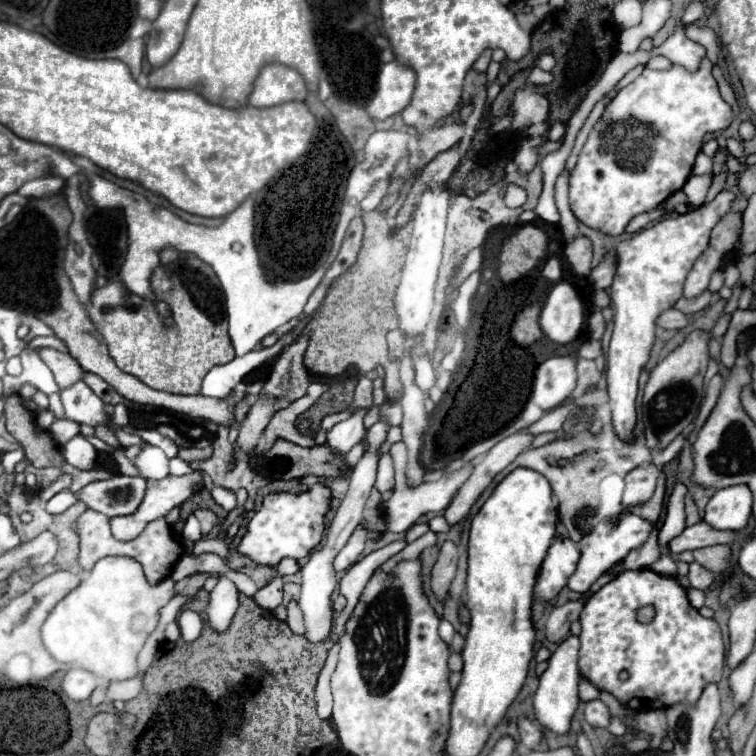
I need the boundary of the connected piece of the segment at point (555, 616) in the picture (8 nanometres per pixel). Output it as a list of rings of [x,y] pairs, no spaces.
[[[581,600],[567,602],[565,606],[553,608],[553,612],[549,614],[547,626],[545,626],[545,638],[549,642],[561,642],[561,640],[565,640],[567,634],[569,634],[571,622],[575,622],[579,618],[581,610],[583,610]]]

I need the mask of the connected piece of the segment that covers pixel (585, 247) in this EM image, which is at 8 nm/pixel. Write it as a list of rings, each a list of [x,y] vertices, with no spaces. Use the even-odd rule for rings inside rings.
[[[577,236],[563,248],[563,260],[567,260],[571,270],[579,276],[587,276],[591,272],[591,258],[593,258],[593,248],[587,236]]]

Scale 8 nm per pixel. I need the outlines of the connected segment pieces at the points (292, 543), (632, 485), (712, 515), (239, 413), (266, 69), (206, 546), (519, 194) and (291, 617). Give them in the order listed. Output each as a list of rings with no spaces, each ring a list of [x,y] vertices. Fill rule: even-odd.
[[[323,482],[313,484],[309,490],[293,494],[293,492],[273,492],[267,494],[263,498],[261,508],[253,514],[253,518],[247,524],[247,532],[243,536],[243,540],[237,546],[237,552],[241,556],[251,558],[253,566],[261,568],[261,566],[277,566],[283,558],[295,558],[295,560],[303,560],[305,556],[309,556],[321,542],[323,532],[325,532],[325,514],[329,512],[329,504],[331,504],[331,490],[329,486],[325,486]]]
[[[647,464],[647,466],[639,466],[635,470],[631,470],[625,476],[627,488],[623,494],[623,506],[637,506],[643,504],[645,500],[649,500],[655,492],[655,484],[657,484],[657,476],[659,476],[659,468],[655,464]]]
[[[747,486],[717,490],[705,508],[703,520],[715,530],[743,530],[751,516],[751,492]]]
[[[245,396],[243,400],[239,400],[239,402],[235,404],[235,408],[233,408],[233,420],[235,420],[235,424],[241,424],[241,422],[245,420],[249,408],[251,408],[251,400],[249,400],[249,396]]]
[[[269,62],[261,68],[253,82],[253,92],[249,94],[249,104],[267,108],[291,100],[305,100],[307,86],[303,76],[285,64]]]
[[[201,539],[195,544],[194,554],[201,555],[204,553],[215,553],[224,560],[228,559],[228,544],[231,540],[214,539]]]
[[[509,184],[509,186],[505,188],[505,196],[503,196],[503,200],[505,200],[505,204],[507,204],[509,208],[519,208],[519,206],[525,204],[527,194],[525,194],[523,188]]]
[[[289,602],[287,606],[287,624],[295,634],[305,634],[305,624],[303,624],[303,612],[295,602]]]

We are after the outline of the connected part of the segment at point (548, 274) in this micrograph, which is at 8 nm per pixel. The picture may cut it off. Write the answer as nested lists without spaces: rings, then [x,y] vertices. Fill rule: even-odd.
[[[553,256],[547,260],[545,268],[543,268],[543,276],[551,282],[559,282],[561,280],[561,258]]]

